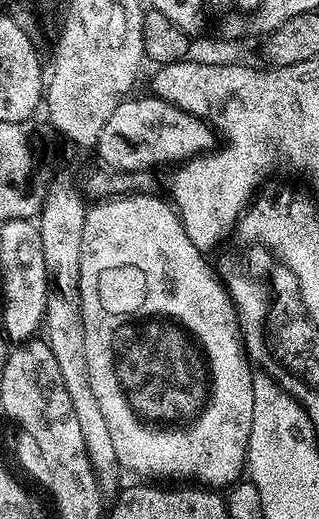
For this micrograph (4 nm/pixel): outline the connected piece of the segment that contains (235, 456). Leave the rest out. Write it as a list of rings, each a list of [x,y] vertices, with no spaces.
[[[131,193],[120,195],[95,202],[87,210],[84,221],[84,241],[80,249],[80,301],[82,302],[82,316],[84,317],[84,353],[88,353],[88,377],[92,377],[92,389],[96,393],[96,402],[100,405],[100,413],[104,413],[104,422],[108,425],[108,434],[112,437],[112,446],[116,448],[119,468],[135,471],[143,475],[146,481],[197,481],[207,489],[230,489],[239,482],[244,475],[244,464],[246,461],[246,450],[248,449],[248,437],[252,433],[252,393],[254,392],[255,372],[248,362],[248,356],[242,342],[242,332],[238,330],[238,315],[234,312],[234,302],[226,293],[218,278],[215,268],[205,259],[203,248],[192,245],[188,233],[184,233],[184,225],[178,219],[177,210],[169,202],[156,199],[152,193]]]

